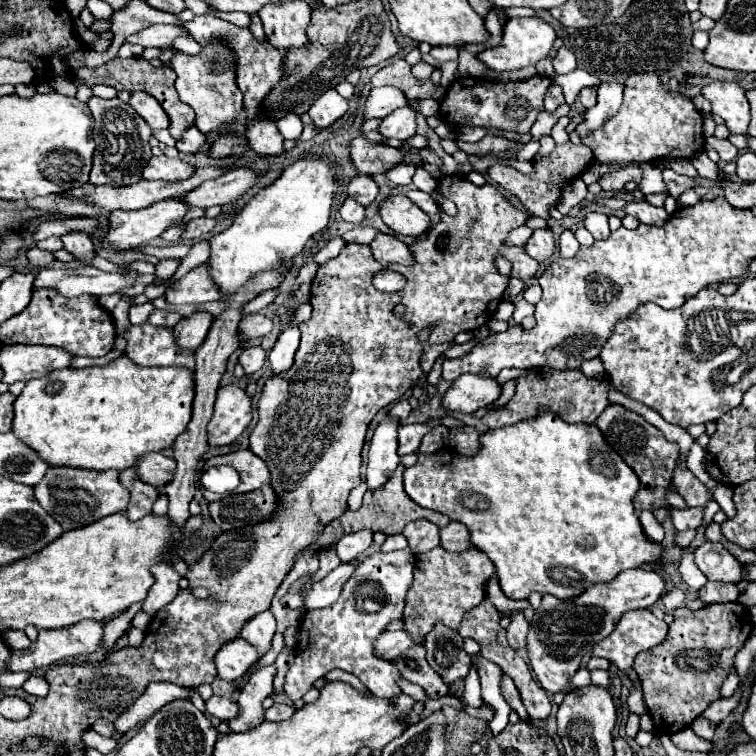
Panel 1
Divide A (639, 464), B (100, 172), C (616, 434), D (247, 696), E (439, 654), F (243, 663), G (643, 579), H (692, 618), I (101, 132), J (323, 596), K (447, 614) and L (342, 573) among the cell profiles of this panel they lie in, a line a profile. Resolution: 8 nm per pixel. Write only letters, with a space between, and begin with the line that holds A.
A C
B I
D
E
F
G
H
J L
K

